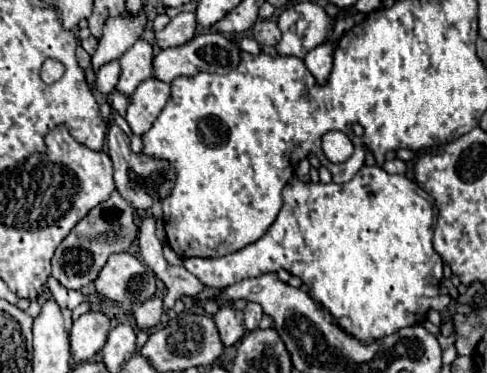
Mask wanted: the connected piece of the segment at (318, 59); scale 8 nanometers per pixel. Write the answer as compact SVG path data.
M325 41L323 45L311 49L311 53L305 57L305 65L319 83L325 83L333 65L333 43Z

